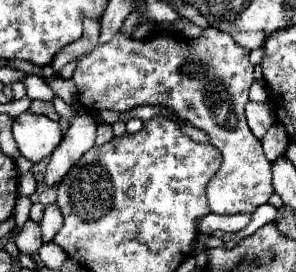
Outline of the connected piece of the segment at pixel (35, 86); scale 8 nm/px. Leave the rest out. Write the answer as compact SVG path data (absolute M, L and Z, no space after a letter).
M32 76L32 78L26 78L24 80L26 84L26 90L28 90L28 96L32 100L54 100L54 90L38 76Z

